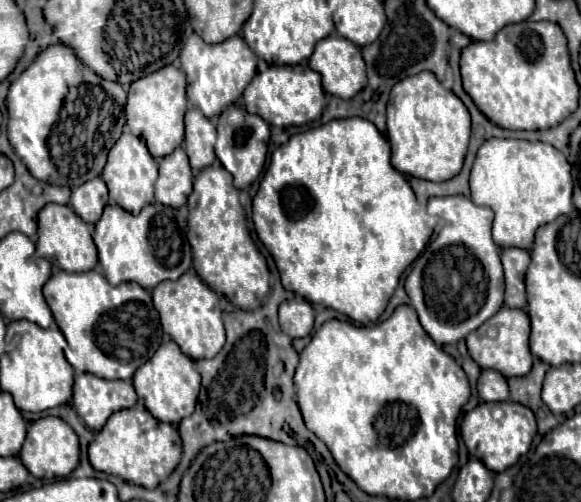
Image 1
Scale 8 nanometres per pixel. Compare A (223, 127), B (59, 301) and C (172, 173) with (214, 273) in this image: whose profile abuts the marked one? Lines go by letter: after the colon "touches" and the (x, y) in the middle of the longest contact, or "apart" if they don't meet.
A: touches (231, 176)
B: apart
C: touches (192, 189)

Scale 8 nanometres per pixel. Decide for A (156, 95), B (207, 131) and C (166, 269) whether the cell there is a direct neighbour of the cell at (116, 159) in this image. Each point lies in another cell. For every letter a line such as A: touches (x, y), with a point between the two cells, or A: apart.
A: touches (144, 142)
B: apart
C: touches (128, 211)

